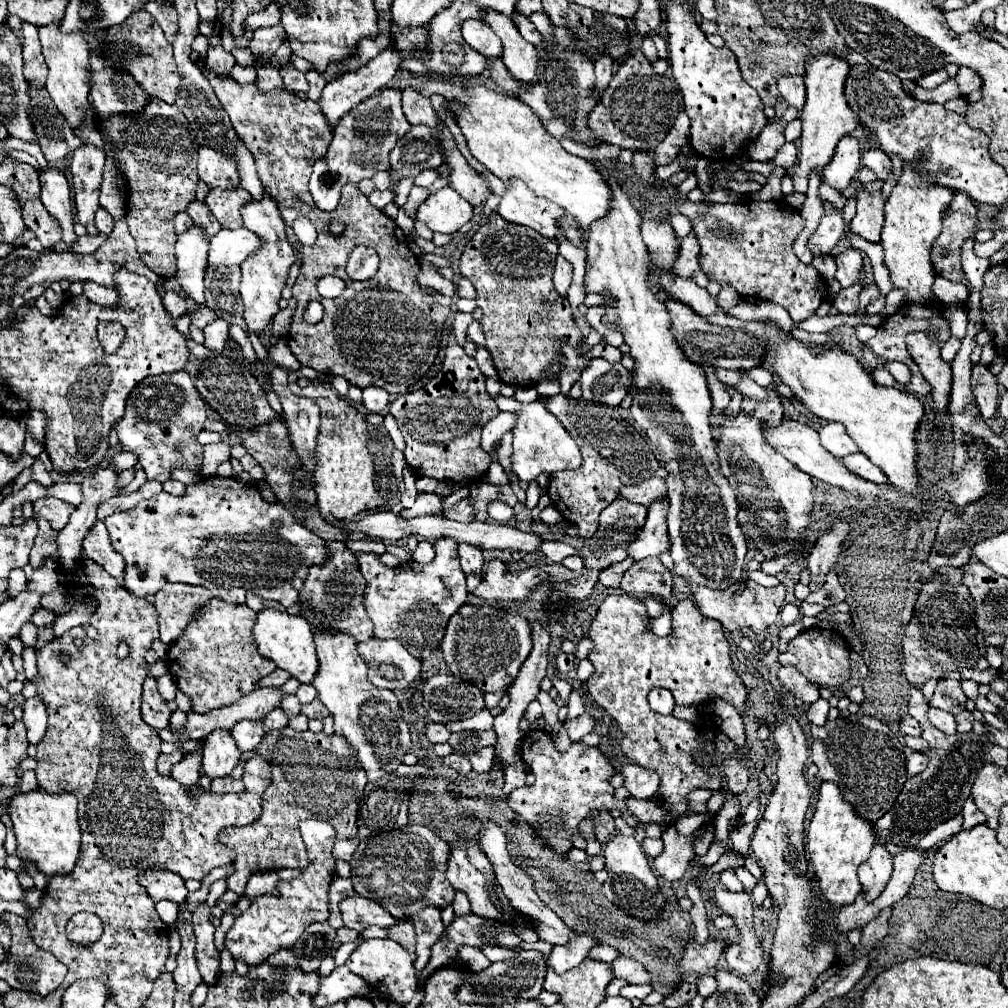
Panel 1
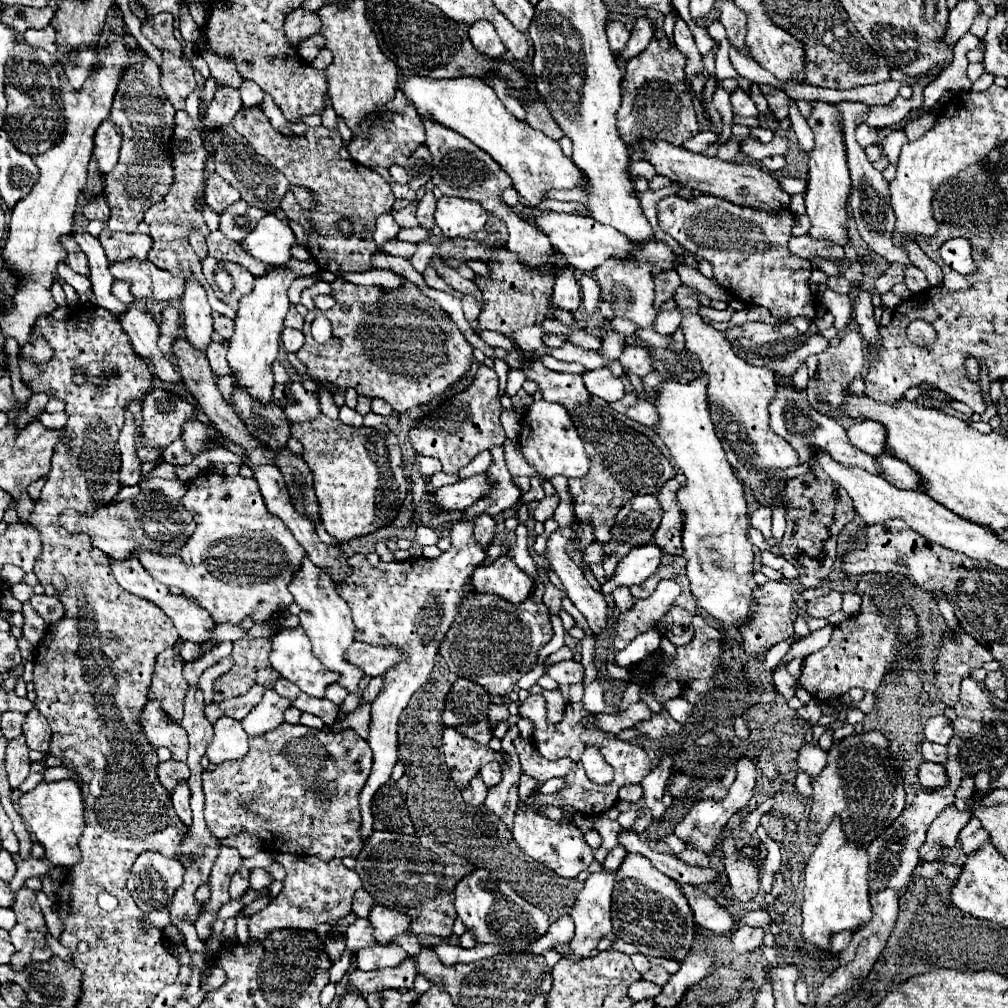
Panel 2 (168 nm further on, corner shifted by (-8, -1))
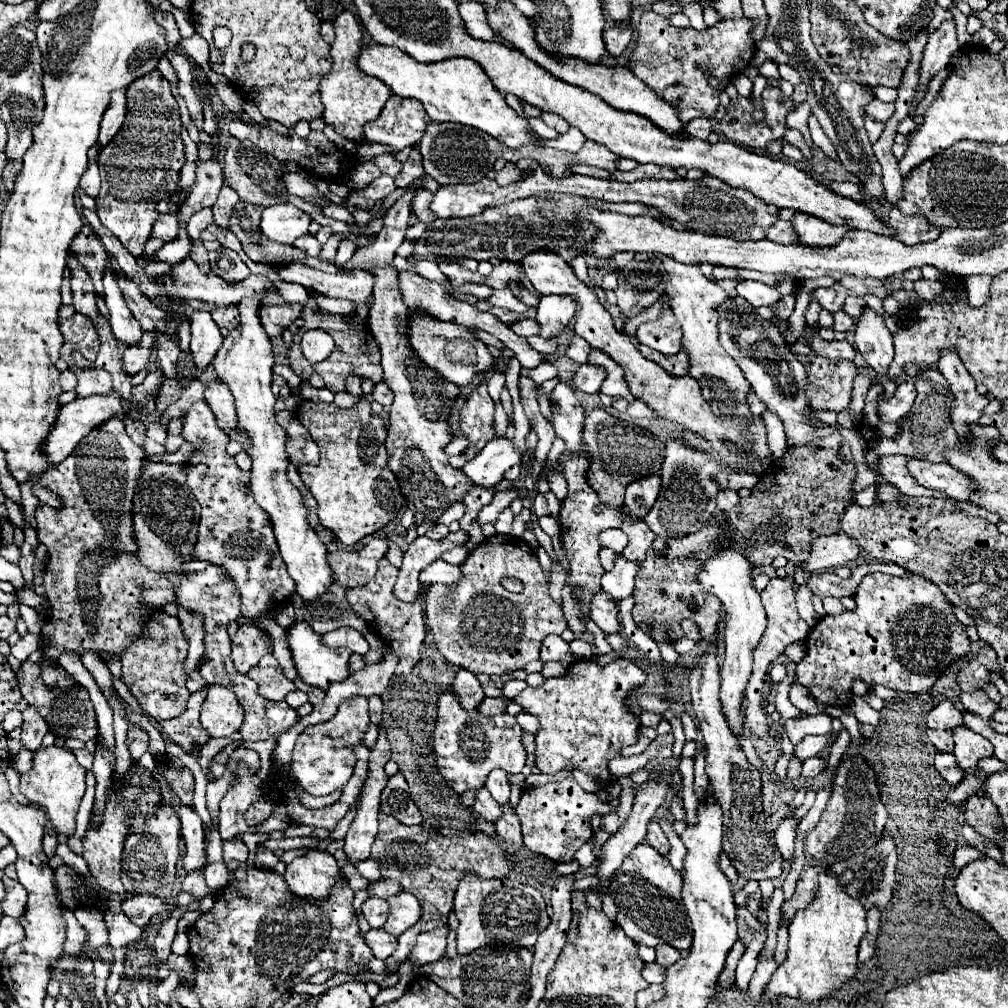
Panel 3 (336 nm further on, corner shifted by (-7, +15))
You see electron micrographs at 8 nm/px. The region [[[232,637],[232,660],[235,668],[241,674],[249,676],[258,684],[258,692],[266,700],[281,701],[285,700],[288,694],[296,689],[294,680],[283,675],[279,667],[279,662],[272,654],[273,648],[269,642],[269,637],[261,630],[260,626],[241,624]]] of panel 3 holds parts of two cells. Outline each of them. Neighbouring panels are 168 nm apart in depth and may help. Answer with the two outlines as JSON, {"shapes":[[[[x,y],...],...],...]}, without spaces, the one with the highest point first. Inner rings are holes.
{"shapes":[[[[241,624],[236,633],[232,637],[231,657],[237,671],[246,675],[263,656],[272,653],[273,648],[260,626]]],[[[268,653],[246,674],[258,684],[258,692],[266,700],[285,700],[296,689],[294,680],[283,675],[275,655]]]]}

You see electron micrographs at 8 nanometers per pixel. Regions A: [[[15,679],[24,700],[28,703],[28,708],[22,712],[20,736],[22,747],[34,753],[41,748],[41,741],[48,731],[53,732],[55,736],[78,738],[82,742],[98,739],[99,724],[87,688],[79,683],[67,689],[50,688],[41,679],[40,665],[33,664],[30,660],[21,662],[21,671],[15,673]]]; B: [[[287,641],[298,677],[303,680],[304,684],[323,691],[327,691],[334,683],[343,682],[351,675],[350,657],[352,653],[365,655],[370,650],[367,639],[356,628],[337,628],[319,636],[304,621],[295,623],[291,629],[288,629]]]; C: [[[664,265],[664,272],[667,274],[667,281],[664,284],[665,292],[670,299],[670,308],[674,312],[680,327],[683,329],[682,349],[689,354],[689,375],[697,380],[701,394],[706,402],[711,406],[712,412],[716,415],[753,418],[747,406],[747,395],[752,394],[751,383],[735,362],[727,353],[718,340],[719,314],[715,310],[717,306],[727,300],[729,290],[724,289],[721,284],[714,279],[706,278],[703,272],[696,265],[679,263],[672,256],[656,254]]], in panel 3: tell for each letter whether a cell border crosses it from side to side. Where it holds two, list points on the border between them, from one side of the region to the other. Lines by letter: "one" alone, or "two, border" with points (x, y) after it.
A: two, border (28, 705), (30, 704), (42, 717), (48, 730)
B: two, border (321, 636), (320, 640), (330, 647), (343, 646), (351, 653)
C: one

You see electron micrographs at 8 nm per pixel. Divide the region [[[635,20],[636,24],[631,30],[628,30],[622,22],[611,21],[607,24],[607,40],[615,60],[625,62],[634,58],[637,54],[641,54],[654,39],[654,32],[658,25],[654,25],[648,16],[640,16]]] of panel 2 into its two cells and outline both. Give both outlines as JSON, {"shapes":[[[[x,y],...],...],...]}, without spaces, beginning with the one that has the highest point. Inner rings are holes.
{"shapes":[[[[640,16],[640,18],[635,20],[636,24],[631,29],[628,43],[621,52],[622,62],[634,58],[637,54],[641,54],[649,46],[650,41],[654,39],[654,32],[658,27],[658,25],[654,25],[654,22],[648,16]]],[[[611,21],[607,24],[607,40],[612,56],[615,60],[621,60],[621,52],[631,36],[631,30],[628,30],[622,22]]]]}

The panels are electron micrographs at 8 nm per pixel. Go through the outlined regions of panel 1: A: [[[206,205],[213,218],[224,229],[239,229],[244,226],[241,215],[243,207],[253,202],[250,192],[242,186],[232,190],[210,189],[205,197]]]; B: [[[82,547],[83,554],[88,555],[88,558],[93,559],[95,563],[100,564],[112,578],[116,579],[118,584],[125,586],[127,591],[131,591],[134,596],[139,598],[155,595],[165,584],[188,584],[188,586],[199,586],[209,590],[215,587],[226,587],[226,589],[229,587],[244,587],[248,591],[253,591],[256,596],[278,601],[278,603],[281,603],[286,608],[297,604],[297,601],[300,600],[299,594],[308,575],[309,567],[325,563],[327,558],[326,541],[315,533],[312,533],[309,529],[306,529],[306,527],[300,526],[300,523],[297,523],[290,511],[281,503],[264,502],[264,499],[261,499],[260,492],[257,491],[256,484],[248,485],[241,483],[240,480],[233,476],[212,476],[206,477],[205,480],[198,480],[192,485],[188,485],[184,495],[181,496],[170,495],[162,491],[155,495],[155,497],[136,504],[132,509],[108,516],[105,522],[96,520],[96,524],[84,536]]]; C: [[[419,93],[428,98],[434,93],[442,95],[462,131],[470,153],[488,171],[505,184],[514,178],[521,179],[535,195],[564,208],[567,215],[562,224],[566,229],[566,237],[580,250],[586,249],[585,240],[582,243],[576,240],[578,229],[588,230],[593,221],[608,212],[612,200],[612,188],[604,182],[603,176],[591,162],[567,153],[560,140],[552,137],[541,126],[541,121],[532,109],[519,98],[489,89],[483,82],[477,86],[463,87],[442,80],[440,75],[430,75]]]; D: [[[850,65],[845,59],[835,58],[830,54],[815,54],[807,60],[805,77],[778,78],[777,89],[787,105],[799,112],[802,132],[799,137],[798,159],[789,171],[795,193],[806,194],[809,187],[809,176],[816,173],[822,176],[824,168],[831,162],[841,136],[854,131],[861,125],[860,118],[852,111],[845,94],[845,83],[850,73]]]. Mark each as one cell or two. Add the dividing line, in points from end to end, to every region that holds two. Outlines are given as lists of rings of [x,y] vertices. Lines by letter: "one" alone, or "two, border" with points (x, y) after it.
A: one
B: two, border (105, 522), (111, 546), (123, 558), (125, 563), (123, 575), (123, 583), (125, 585)
C: one
D: two, border (804, 77), (805, 99), (799, 112)

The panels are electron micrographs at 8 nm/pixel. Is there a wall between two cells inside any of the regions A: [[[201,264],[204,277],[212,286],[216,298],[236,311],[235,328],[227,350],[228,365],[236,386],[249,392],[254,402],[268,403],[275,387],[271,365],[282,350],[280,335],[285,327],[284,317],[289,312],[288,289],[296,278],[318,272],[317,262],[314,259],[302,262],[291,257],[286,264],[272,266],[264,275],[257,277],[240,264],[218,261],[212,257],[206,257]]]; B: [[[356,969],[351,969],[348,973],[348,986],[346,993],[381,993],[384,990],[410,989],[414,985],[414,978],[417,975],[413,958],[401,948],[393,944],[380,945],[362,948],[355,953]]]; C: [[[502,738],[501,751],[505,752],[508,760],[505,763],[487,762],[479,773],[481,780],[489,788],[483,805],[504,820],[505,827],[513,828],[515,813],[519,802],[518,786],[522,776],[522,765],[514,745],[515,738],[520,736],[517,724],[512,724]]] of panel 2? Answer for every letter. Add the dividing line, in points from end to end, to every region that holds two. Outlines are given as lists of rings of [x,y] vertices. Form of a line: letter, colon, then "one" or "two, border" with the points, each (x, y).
A: two, border (255, 277), (252, 289), (239, 300), (236, 311)
B: two, border (408, 956), (396, 967), (386, 966), (370, 970), (356, 968)
C: two, border (500, 764), (500, 779), (489, 789)

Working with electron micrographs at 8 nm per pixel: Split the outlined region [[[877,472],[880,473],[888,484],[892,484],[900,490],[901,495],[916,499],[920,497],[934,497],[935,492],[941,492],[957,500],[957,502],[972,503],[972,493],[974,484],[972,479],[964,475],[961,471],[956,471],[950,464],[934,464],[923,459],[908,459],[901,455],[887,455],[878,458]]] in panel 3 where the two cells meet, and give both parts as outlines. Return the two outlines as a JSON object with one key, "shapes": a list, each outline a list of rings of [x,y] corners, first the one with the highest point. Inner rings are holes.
{"shapes":[[[[887,455],[878,458],[877,472],[888,484],[900,490],[901,495],[916,499],[920,497],[934,497],[933,490],[918,484],[907,469],[908,458],[901,455]]],[[[908,459],[907,469],[924,488],[941,492],[957,500],[957,502],[972,503],[974,484],[972,479],[961,471],[956,471],[950,464],[934,464],[923,459]]]]}

